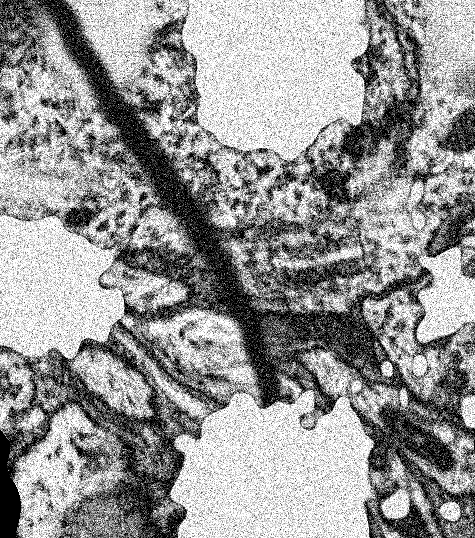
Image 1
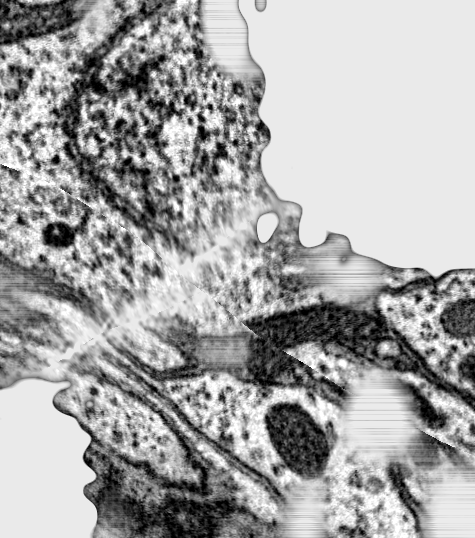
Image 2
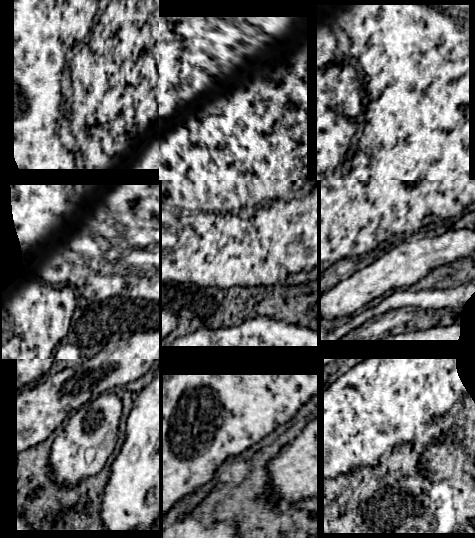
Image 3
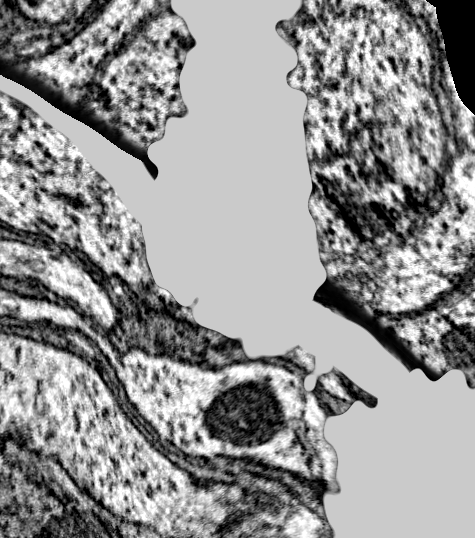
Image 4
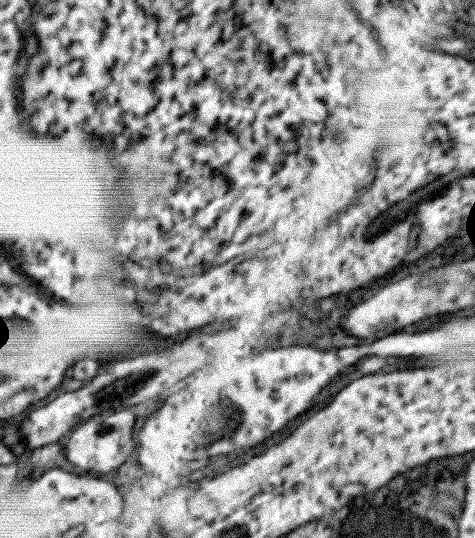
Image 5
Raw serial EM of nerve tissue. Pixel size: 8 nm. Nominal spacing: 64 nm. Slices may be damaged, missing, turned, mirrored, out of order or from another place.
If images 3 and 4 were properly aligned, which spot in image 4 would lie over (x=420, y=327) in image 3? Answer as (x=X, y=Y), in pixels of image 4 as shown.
(x=59, y=347)

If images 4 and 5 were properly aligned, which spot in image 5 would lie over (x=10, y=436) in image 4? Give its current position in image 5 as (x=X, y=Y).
(x=448, y=441)

